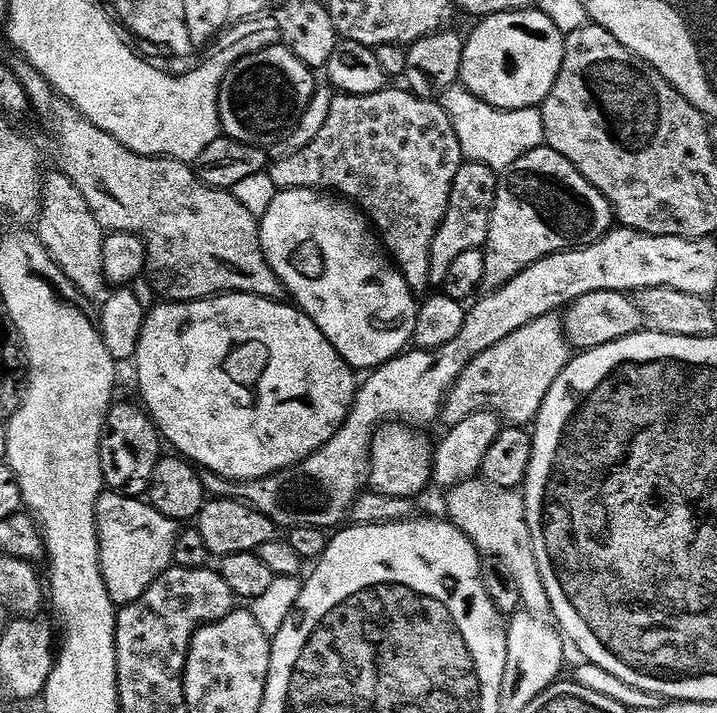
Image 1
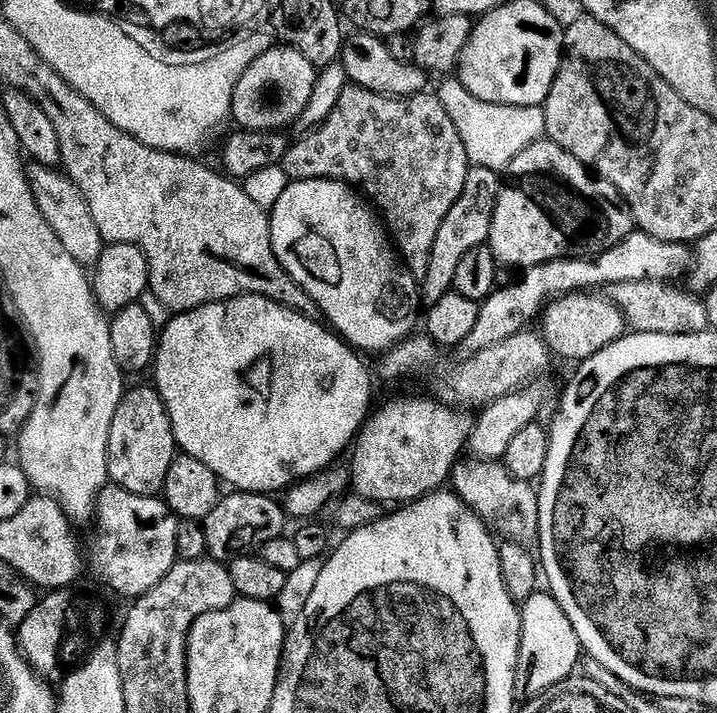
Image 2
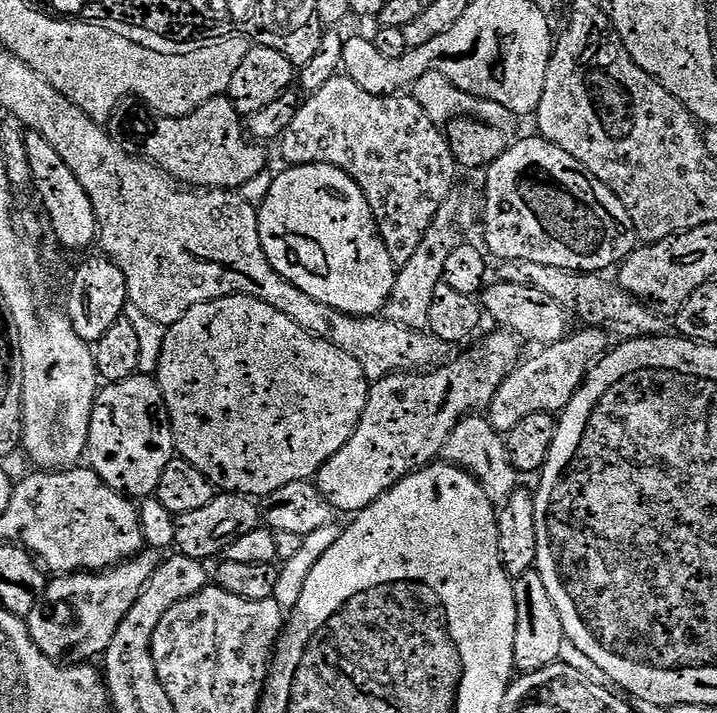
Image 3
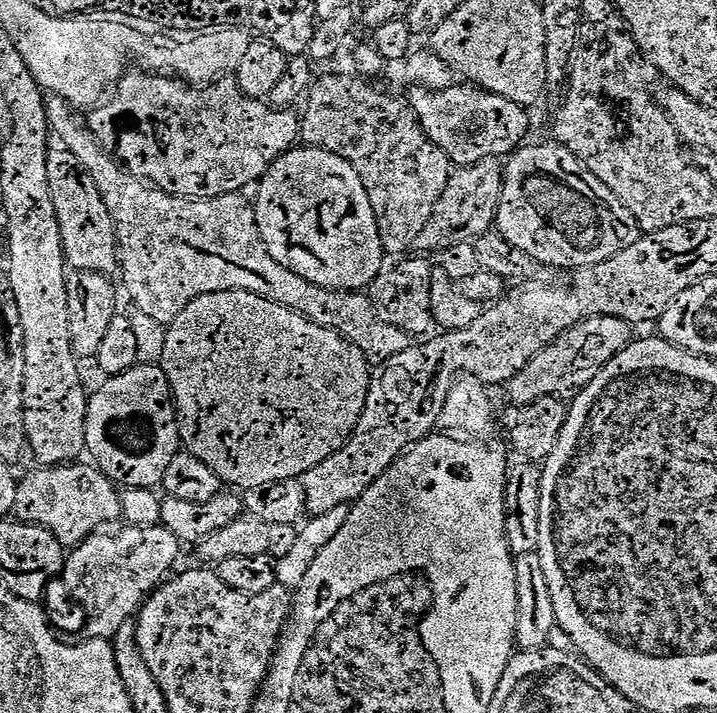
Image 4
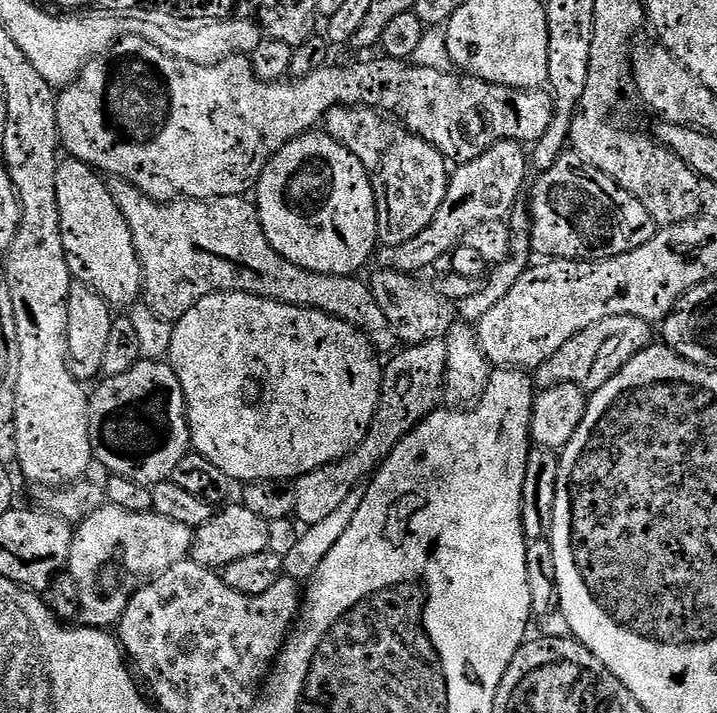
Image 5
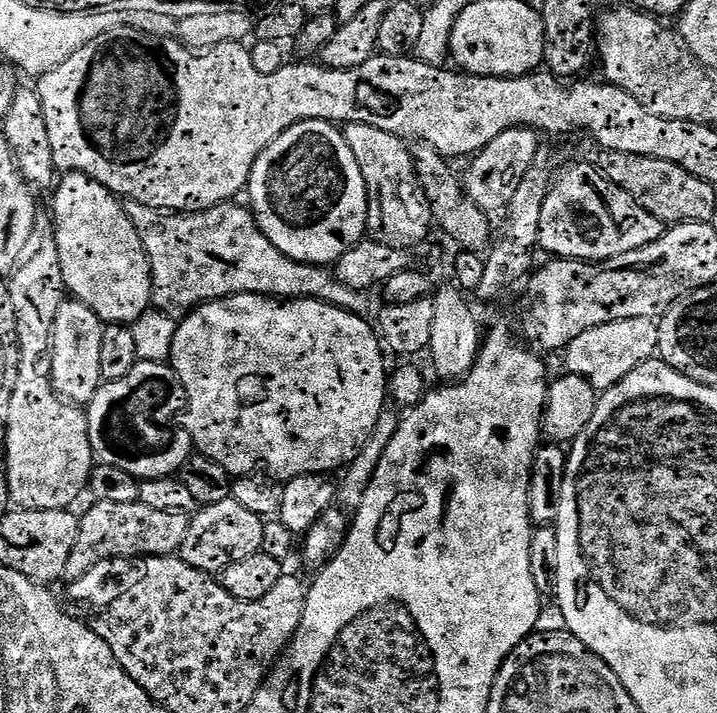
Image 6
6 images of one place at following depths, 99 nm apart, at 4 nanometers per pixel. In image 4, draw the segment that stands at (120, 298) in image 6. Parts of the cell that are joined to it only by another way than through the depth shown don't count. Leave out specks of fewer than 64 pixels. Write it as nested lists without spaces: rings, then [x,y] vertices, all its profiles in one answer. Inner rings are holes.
[[[63,150],[49,151],[46,162],[46,178],[50,184],[50,198],[54,198],[54,214],[58,214],[58,226],[62,230],[64,259],[69,269],[78,272],[103,272],[112,274],[118,268],[116,227],[98,194],[98,186],[81,170],[74,154]]]

